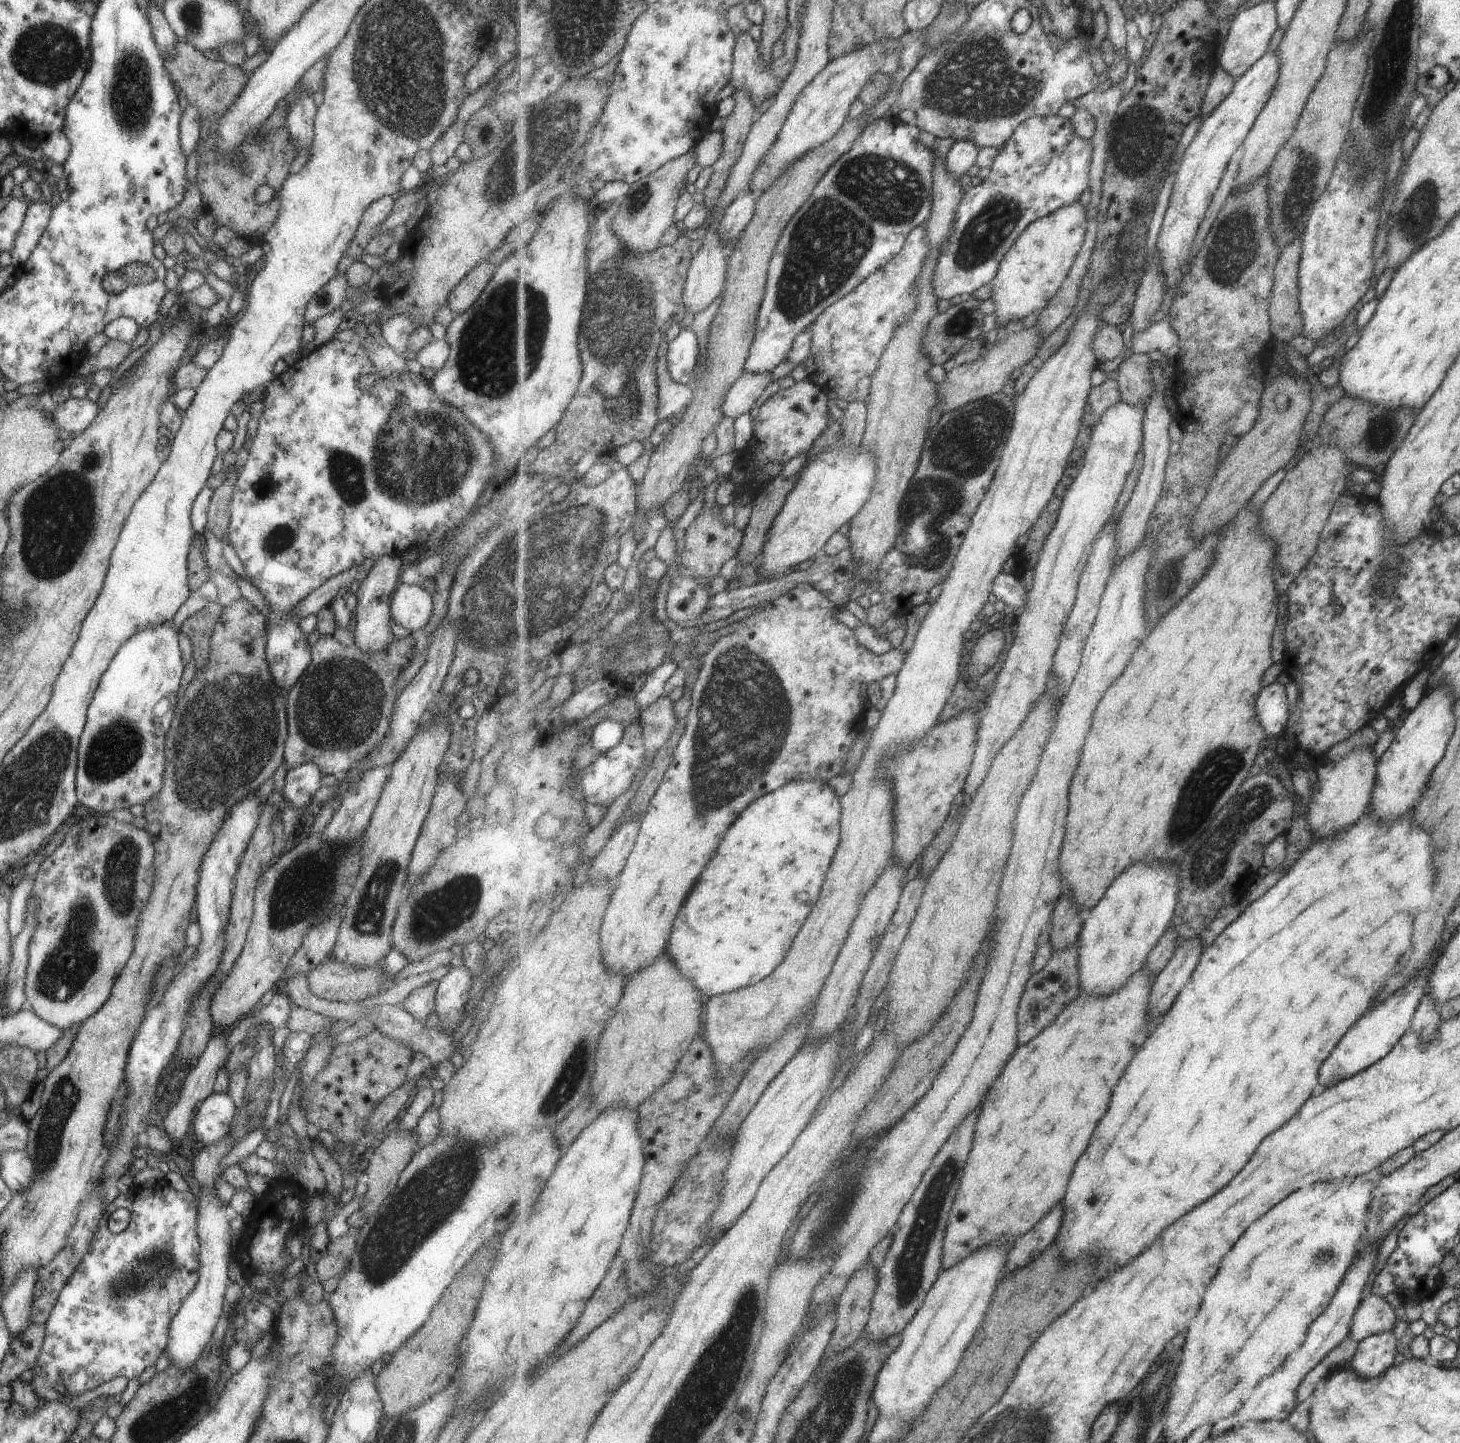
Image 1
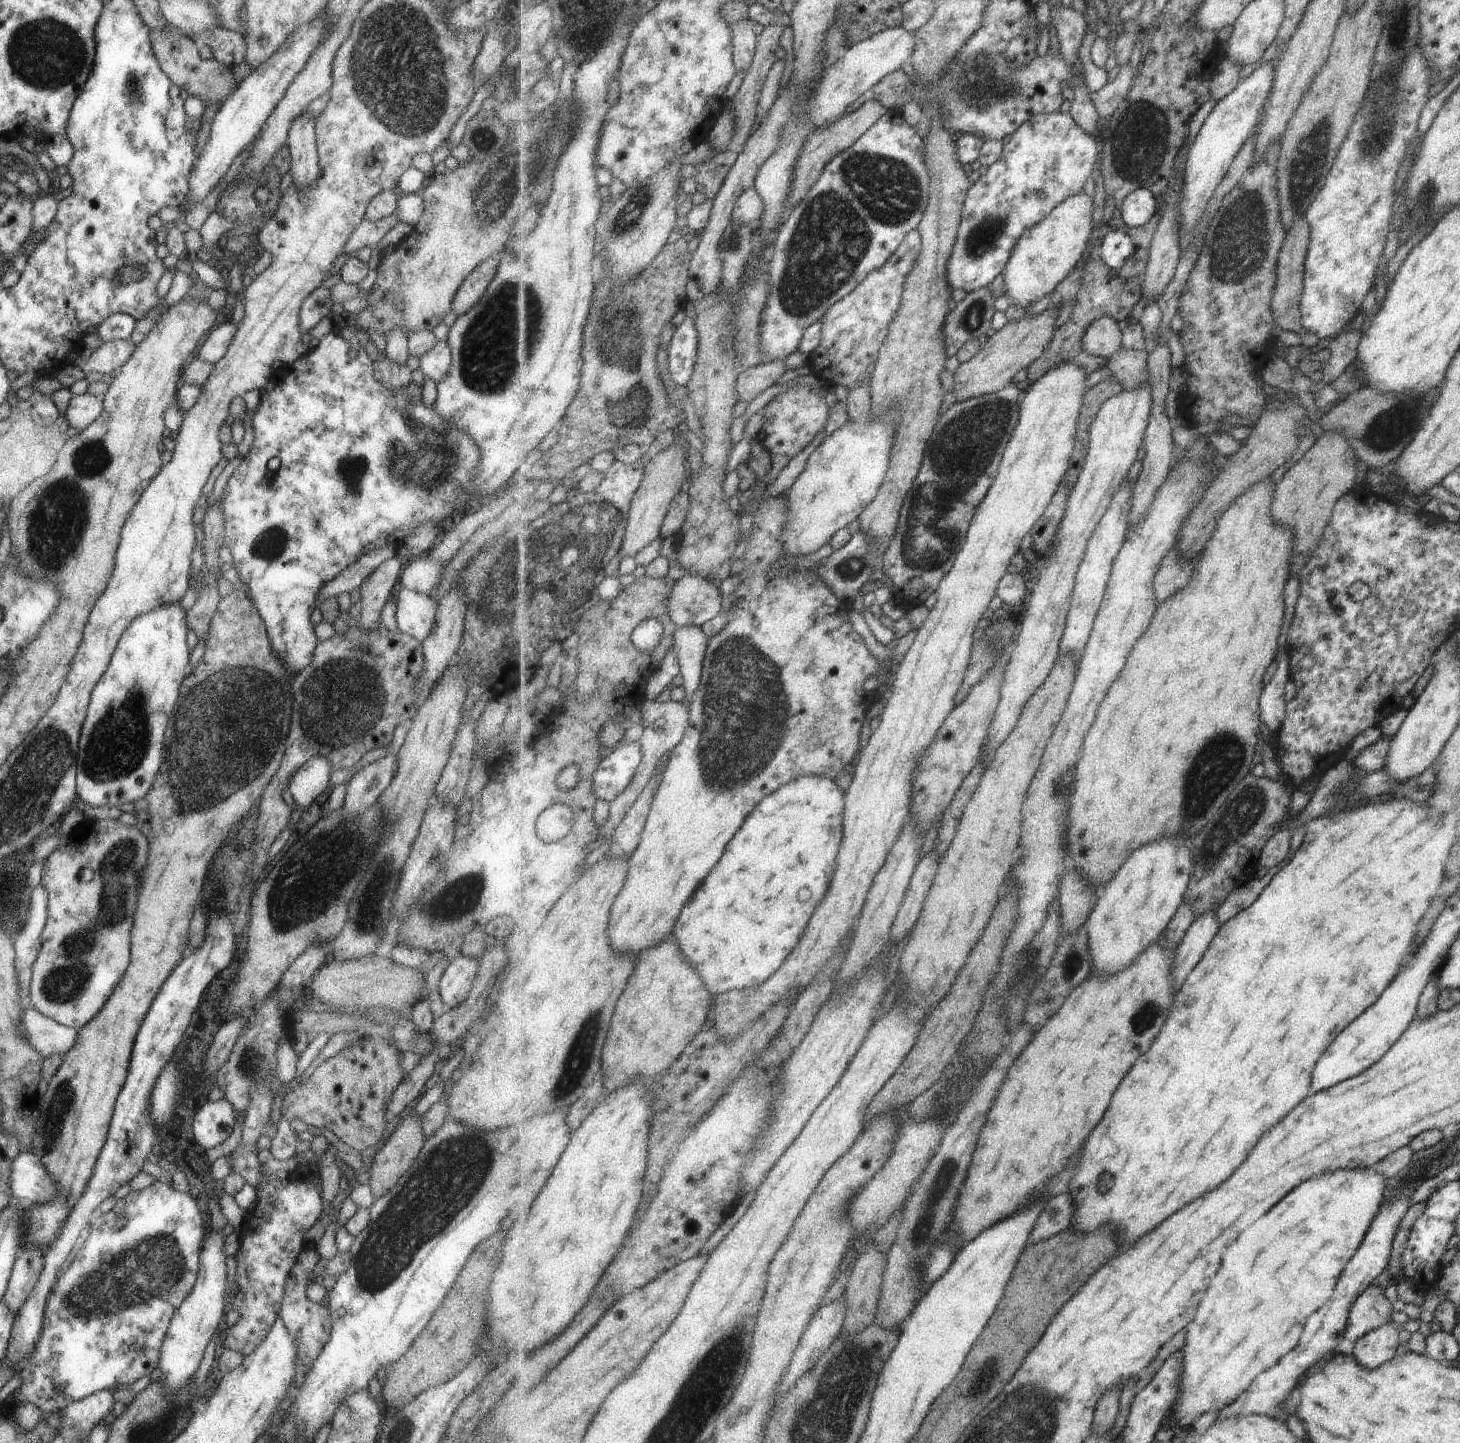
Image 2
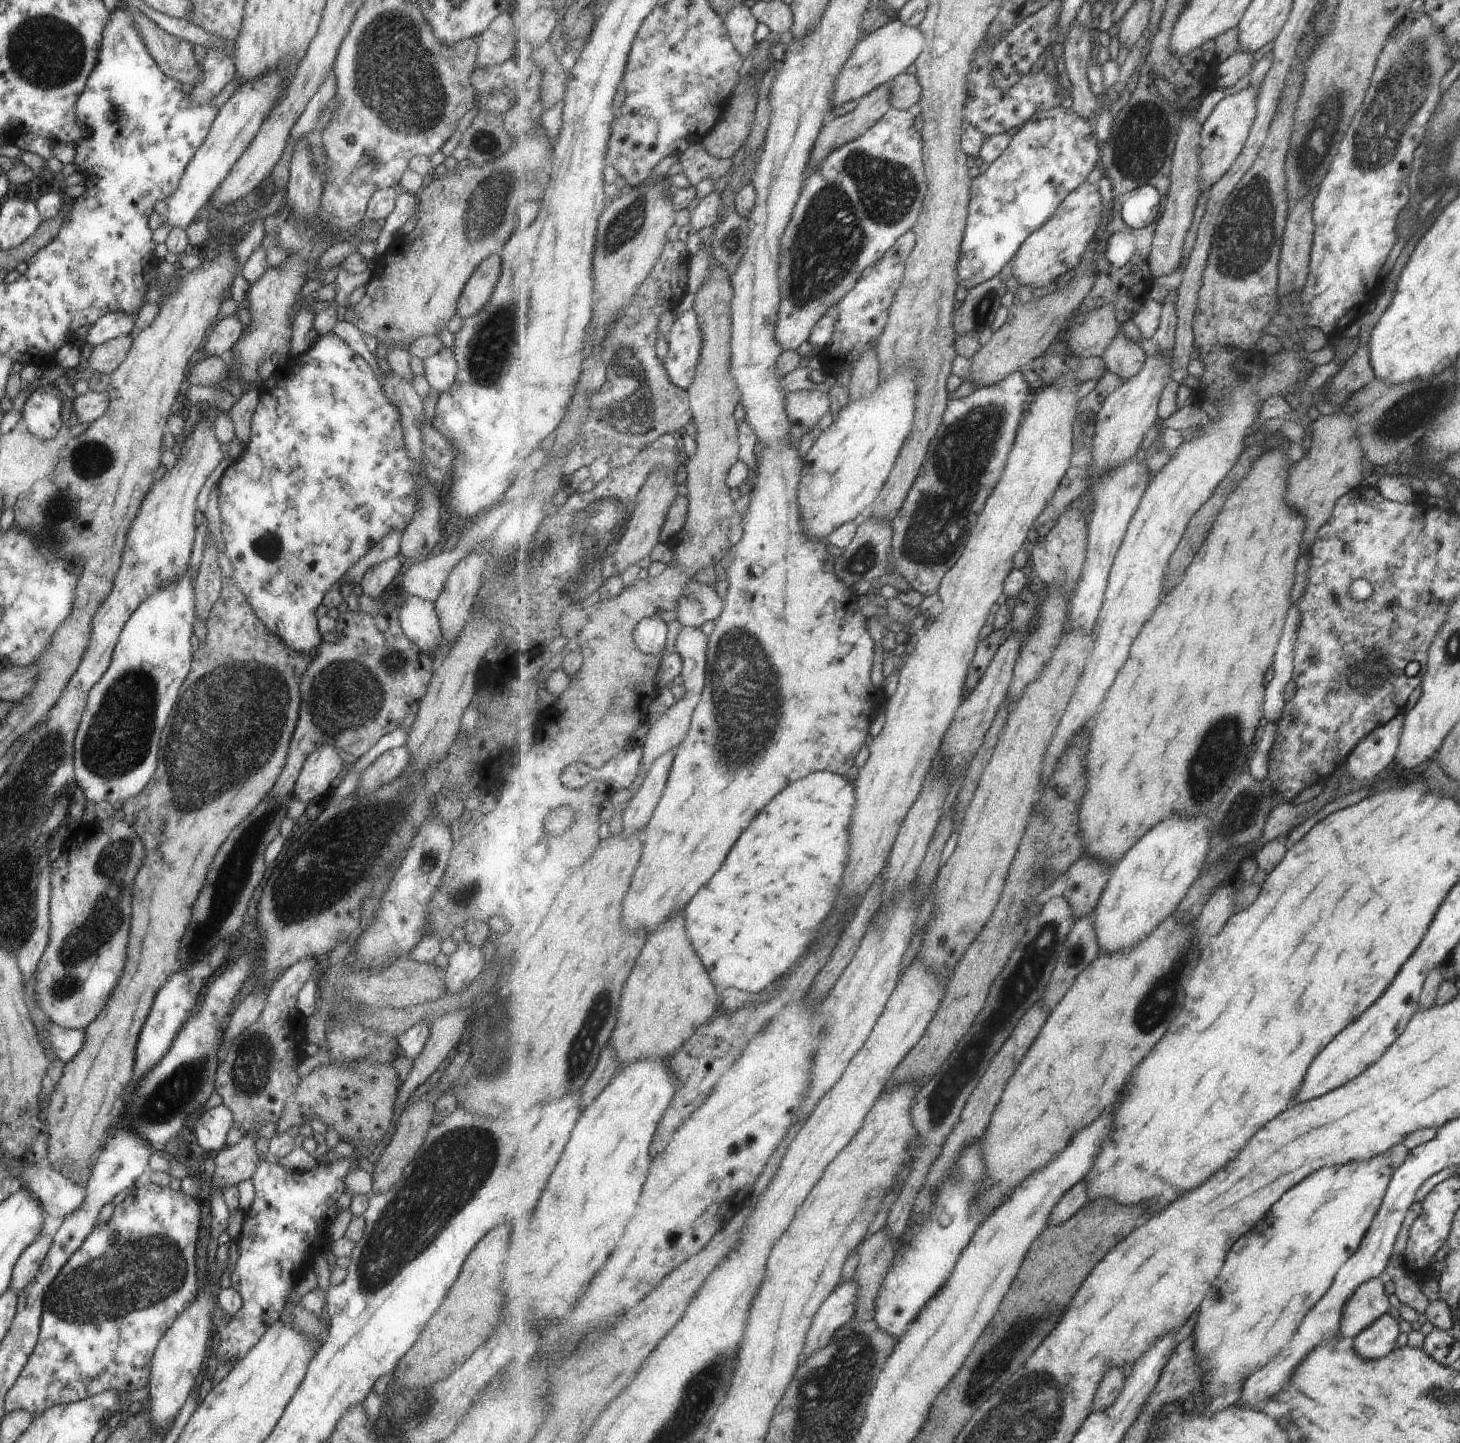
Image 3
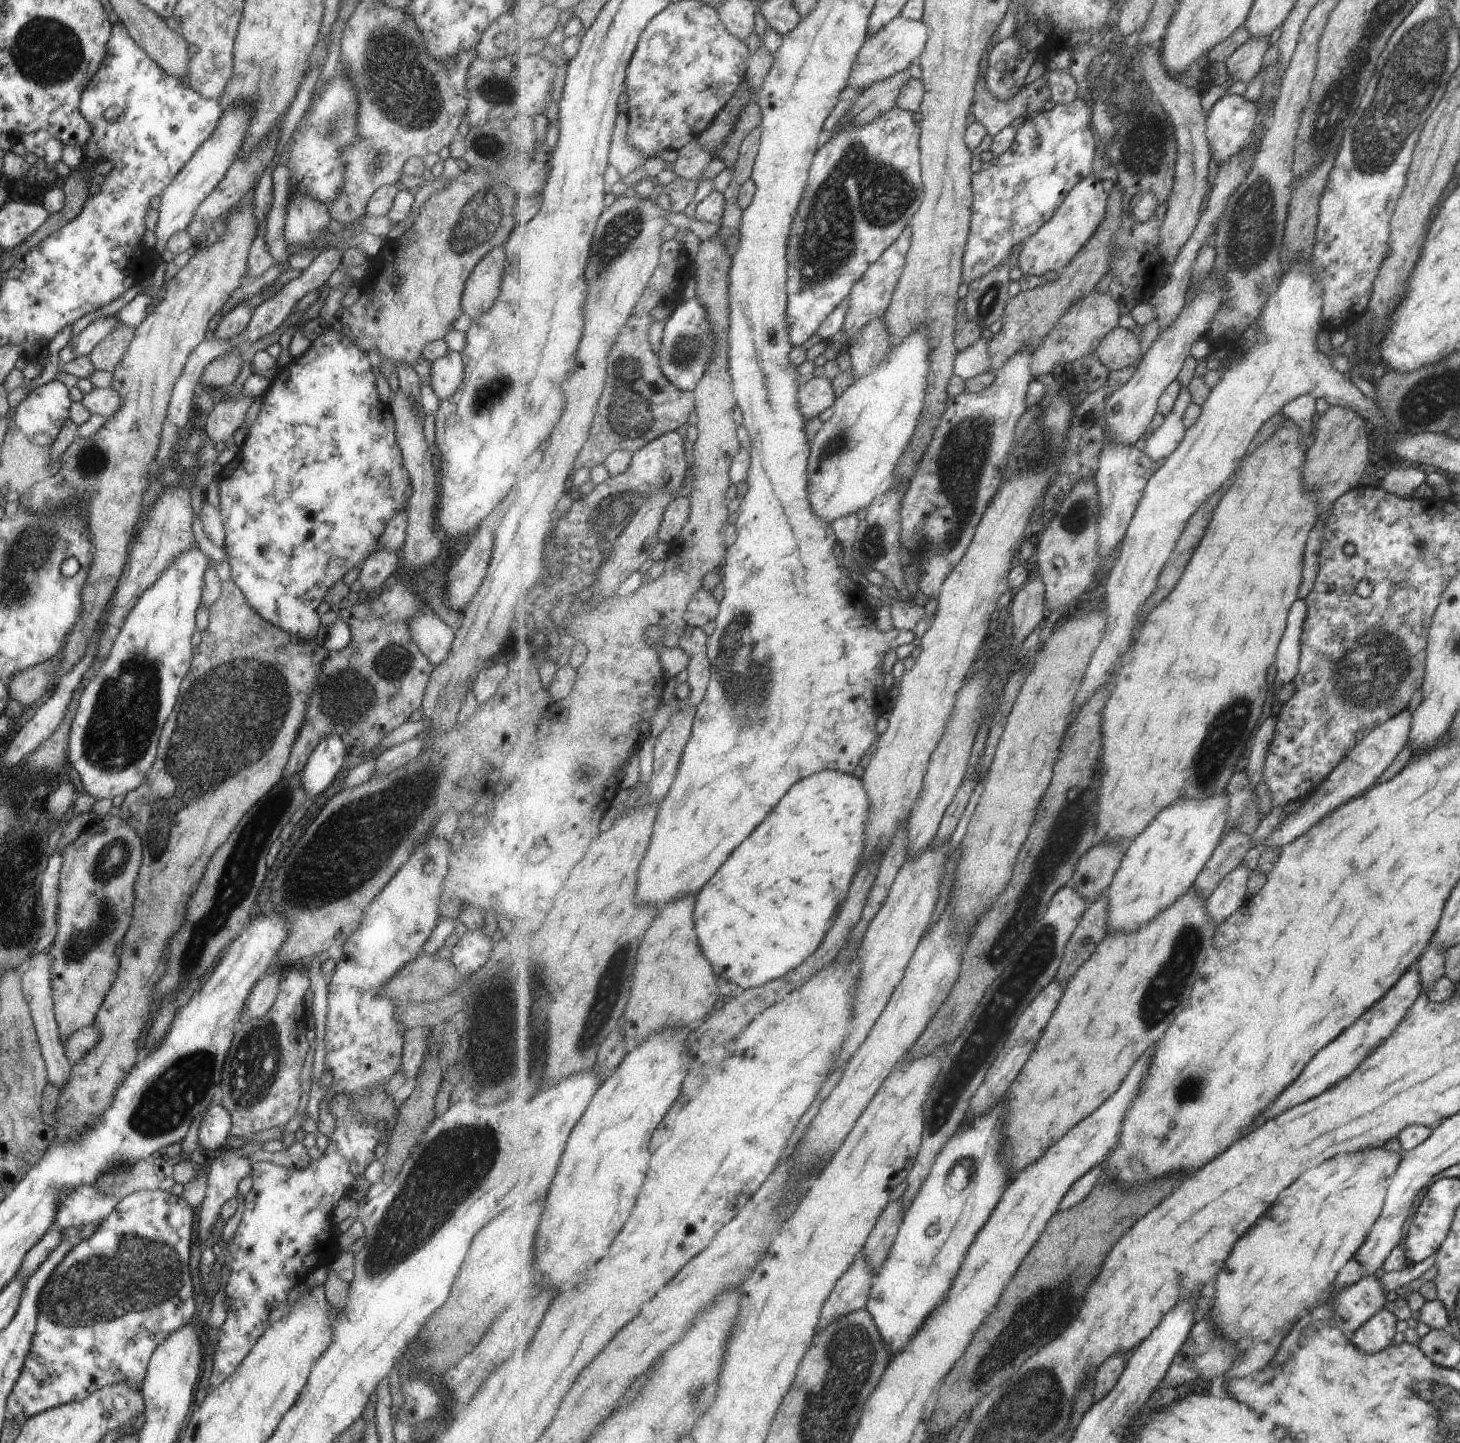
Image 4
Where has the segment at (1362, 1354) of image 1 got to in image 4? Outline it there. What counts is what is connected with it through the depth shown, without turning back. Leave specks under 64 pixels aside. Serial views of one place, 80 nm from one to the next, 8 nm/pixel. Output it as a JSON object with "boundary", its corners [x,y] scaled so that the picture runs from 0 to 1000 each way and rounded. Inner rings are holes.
{"boundary":[[[948,906],[924,926],[932,936],[940,939],[954,931],[955,913]]]}

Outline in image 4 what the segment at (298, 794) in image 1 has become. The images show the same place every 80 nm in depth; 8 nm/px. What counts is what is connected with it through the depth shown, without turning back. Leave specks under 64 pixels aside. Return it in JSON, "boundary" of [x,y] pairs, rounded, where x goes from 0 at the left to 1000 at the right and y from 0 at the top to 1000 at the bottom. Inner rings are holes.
{"boundary":[[[225,509],[217,515],[205,535],[206,545],[211,555],[227,543],[236,523],[236,516],[230,509]]]}

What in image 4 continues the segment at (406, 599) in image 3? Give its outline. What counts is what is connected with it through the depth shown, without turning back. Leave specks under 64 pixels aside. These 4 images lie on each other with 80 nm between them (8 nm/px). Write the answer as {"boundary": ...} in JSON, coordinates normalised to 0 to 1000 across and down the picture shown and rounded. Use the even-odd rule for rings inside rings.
{"boundary":[[[294,420],[279,430],[279,436],[288,453],[291,454],[297,462],[307,455],[312,436],[305,433]]]}

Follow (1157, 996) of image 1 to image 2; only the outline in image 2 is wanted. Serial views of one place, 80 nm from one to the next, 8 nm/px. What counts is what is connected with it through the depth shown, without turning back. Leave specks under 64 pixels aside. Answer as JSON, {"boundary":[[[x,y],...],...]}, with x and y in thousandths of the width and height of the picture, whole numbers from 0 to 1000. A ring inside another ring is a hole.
{"boundary":[[[833,631],[825,633],[816,640],[816,643],[806,656],[803,667],[804,685],[806,687],[812,681],[814,675],[823,667],[825,660],[829,656],[836,641],[834,638]]]}

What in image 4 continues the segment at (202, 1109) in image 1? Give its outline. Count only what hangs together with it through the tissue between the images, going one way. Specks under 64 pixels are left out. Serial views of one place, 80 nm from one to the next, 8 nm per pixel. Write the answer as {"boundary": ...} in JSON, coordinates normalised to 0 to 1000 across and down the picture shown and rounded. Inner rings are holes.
{"boundary":[[[143,766],[136,783],[137,797],[146,797],[153,793],[158,784],[158,772],[151,766]]]}

